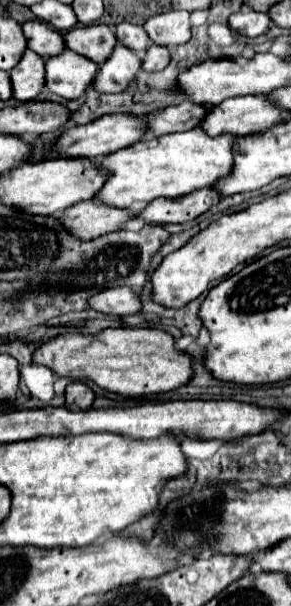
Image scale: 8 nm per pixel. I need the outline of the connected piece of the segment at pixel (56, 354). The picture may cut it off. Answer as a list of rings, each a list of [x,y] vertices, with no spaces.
[[[103,329],[97,335],[67,333],[43,343],[35,355],[35,363],[51,367],[57,375],[75,381],[89,379],[105,391],[125,397],[141,397],[173,391],[187,385],[193,377],[191,357],[175,351],[173,337],[161,329]]]

